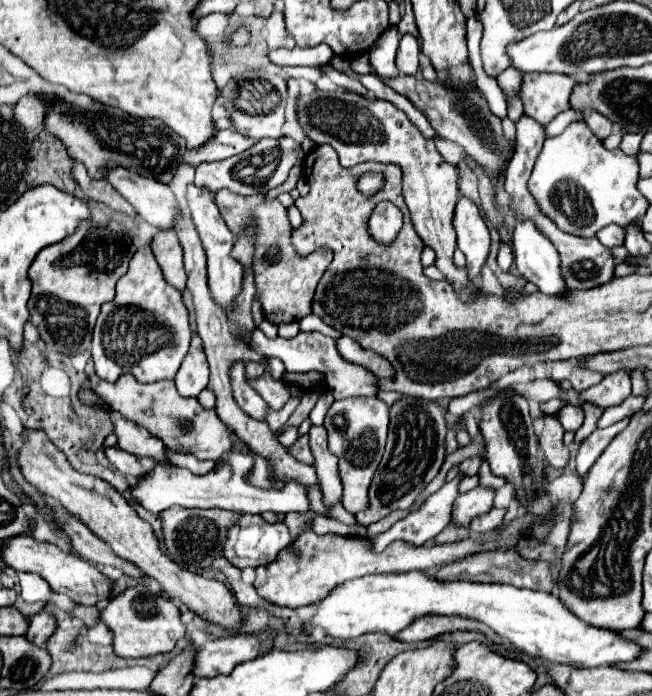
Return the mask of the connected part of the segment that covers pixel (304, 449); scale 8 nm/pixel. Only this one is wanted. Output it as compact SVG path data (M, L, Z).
M300 435L298 441L296 441L292 447L288 447L288 453L290 453L296 461L300 461L300 463L308 463L308 465L314 463L312 453L310 453L310 447L308 447L308 435Z

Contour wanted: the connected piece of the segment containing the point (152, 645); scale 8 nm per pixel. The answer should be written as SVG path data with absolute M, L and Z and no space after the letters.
M144 585L126 589L108 601L100 617L114 633L114 653L120 657L152 657L156 653L170 653L178 639L184 637L184 623L174 601L144 591Z

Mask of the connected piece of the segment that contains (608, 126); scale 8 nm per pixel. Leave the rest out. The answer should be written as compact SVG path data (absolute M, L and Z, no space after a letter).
M592 111L592 113L586 117L586 121L588 121L592 133L594 133L598 139L602 139L602 141L612 133L612 123L610 123L604 115L600 115L600 113L596 113L596 111Z

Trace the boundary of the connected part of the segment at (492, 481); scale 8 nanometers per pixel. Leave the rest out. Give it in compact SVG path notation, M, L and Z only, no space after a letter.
M484 459L484 463L482 463L482 467L480 467L480 485L484 485L484 487L492 487L492 489L498 489L498 487L504 485L504 479L492 475L492 471L490 471L486 459Z

